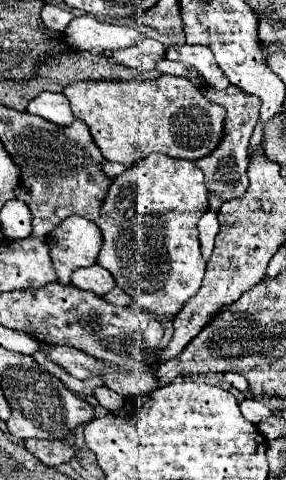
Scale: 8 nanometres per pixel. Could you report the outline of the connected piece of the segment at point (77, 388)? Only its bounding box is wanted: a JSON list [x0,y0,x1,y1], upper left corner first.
[33,351,103,395]

